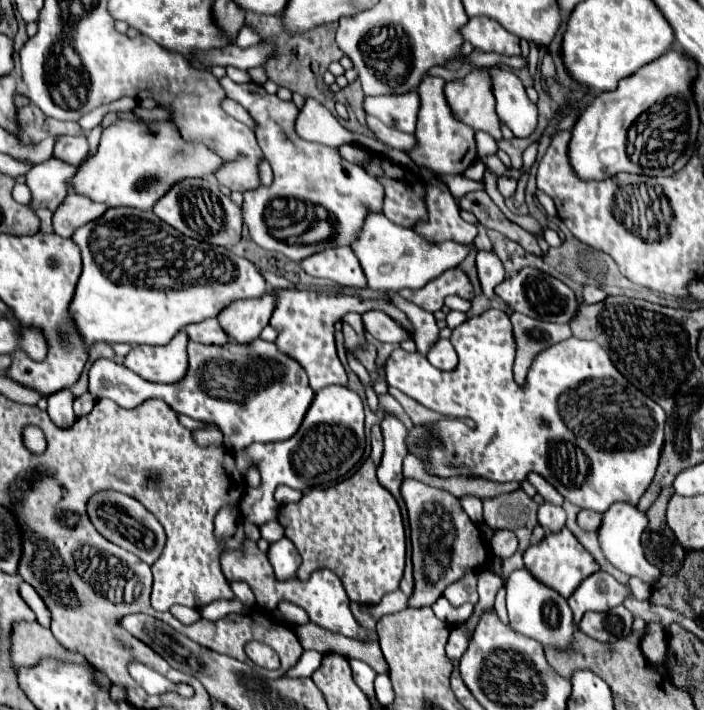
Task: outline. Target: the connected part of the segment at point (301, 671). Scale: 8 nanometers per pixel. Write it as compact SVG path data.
M303 651L297 665L289 669L283 677L311 677L311 673L321 665L321 655L317 651Z

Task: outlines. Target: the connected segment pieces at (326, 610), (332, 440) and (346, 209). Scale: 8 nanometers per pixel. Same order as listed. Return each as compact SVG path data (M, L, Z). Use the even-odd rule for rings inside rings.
M243 539L239 549L225 551L221 555L221 569L223 569L223 575L227 577L227 581L245 581L251 587L251 591L255 593L255 601L263 611L273 611L279 601L289 601L289 603L303 607L313 623L319 623L321 627L327 627L329 631L337 631L345 637L351 637L357 641L379 641L375 631L367 631L355 621L355 617L349 609L351 601L345 593L341 579L327 569L317 569L307 581L301 581L301 579L279 581L275 577L273 567L271 567L269 559L265 557L265 553L261 553L257 543L251 539Z
M331 385L315 395L311 409L307 411L301 429L287 441L255 443L235 453L237 467L243 473L247 463L255 463L261 471L261 487L247 487L240 501L240 511L245 519L262 525L277 518L279 505L274 500L275 487L287 485L299 491L307 491L317 485L325 485L345 477L363 457L365 433L363 433L363 401L361 397L341 385Z
M229 77L219 79L225 95L237 103L241 103L249 115L257 121L255 137L259 147L273 169L273 183L269 187L257 187L253 191L243 193L243 223L249 227L251 239L267 249L277 251L289 257L291 261L301 261L315 251L323 251L323 247L339 247L351 245L351 235L359 231L359 223L363 223L361 207L375 207L381 211L383 205L383 187L371 177L365 169L343 161L333 147L321 143L309 143L295 133L295 119L299 115L295 103L281 101L277 95L269 95L257 83L233 83ZM321 205L331 219L333 233L327 241L321 243L301 243L299 235L309 229L311 215L309 211Z

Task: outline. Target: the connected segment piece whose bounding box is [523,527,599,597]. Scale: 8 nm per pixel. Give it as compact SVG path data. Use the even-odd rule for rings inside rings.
M563 527L557 533L547 533L537 545L531 545L525 555L525 567L543 583L547 583L549 587L553 587L555 591L559 591L563 597L569 597L583 579L587 579L591 573L599 571L597 561L591 557L591 553L577 541L577 537Z

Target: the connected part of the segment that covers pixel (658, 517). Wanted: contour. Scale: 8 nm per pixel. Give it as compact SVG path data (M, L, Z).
M673 487L661 489L657 501L647 511L649 525L641 541L647 561L659 567L663 573L677 573L685 559L681 543L673 537L673 531L665 523L665 509L673 493L675 493Z

